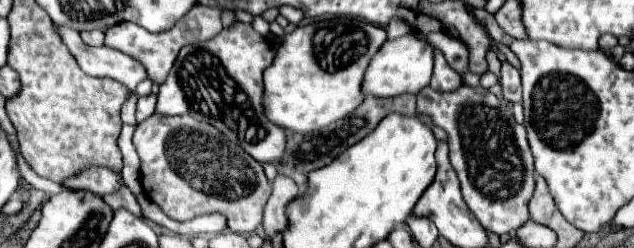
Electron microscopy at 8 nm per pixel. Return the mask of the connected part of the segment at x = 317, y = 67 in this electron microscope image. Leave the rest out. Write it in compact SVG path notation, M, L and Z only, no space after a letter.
M329 18L323 22L311 22L307 26L297 26L295 32L283 38L283 44L277 48L275 62L265 70L265 112L267 116L291 132L311 132L331 122L351 114L363 102L363 74L371 58L379 52L387 32L381 26L357 20L357 18Z

